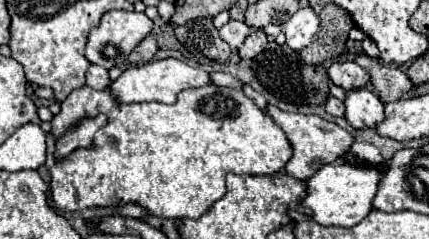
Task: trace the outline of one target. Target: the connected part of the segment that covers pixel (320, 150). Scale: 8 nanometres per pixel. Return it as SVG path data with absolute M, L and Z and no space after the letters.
M268 107L268 113L270 117L282 127L282 131L286 133L292 149L294 149L294 155L292 159L288 161L288 165L284 167L284 171L288 171L288 175L296 177L296 179L310 179L310 175L314 175L316 171L320 171L320 167L324 165L330 165L334 163L338 157L342 157L344 153L350 151L352 143L354 143L354 135L342 127L338 127L336 123L332 121L326 121L318 115L300 115L300 113L286 113L286 111L280 111L276 107Z

